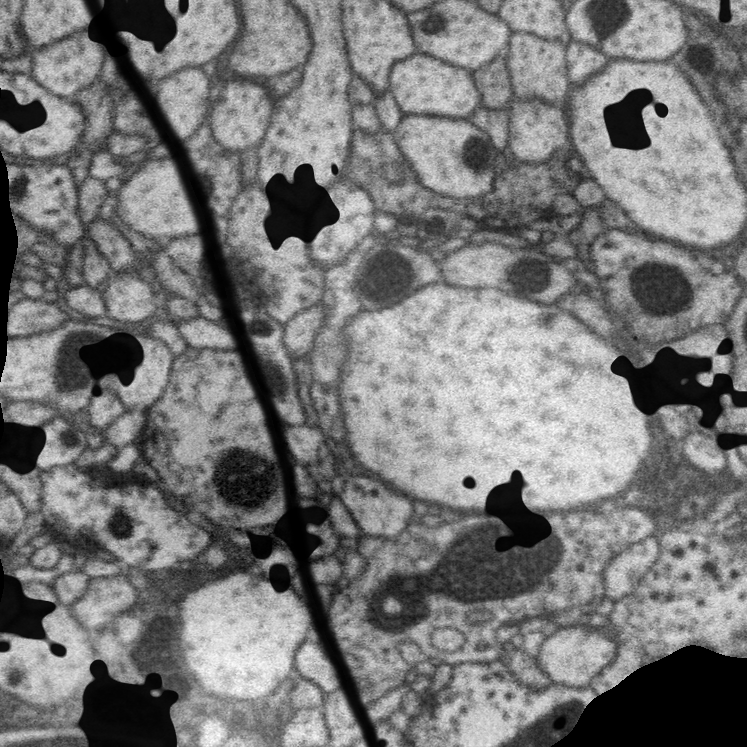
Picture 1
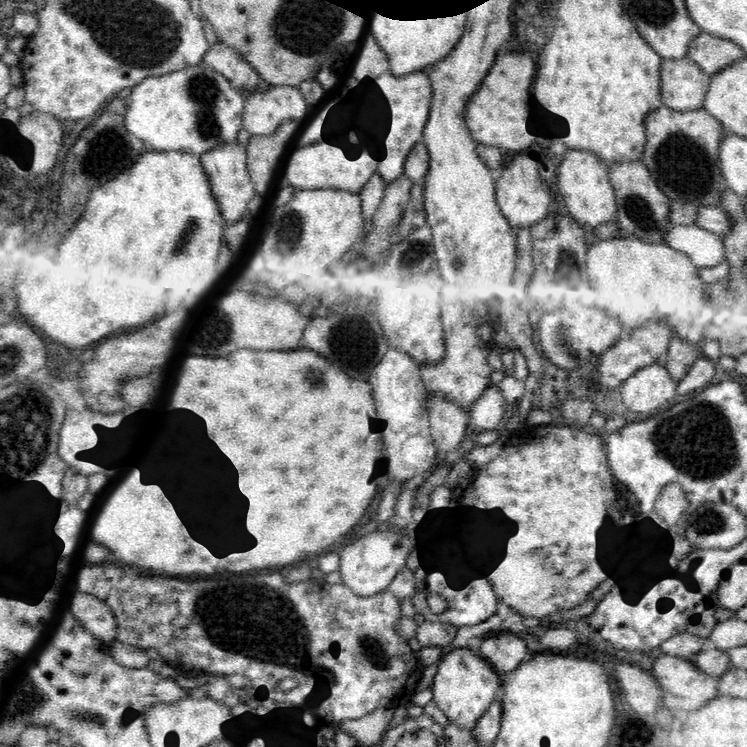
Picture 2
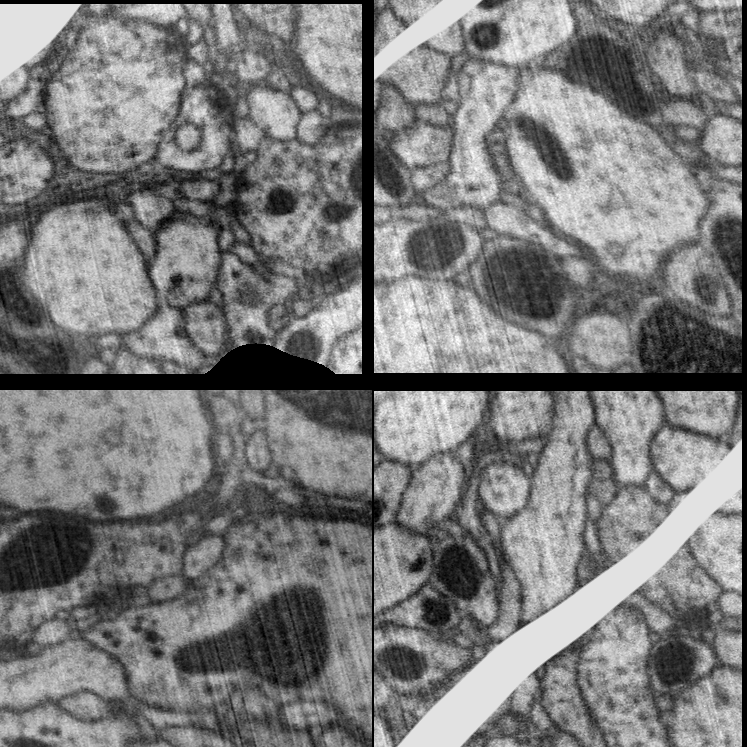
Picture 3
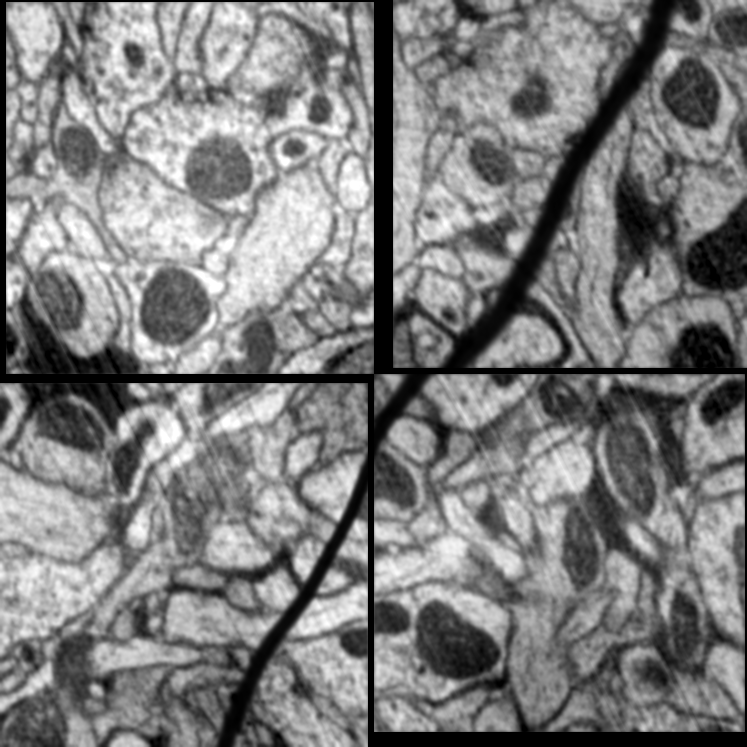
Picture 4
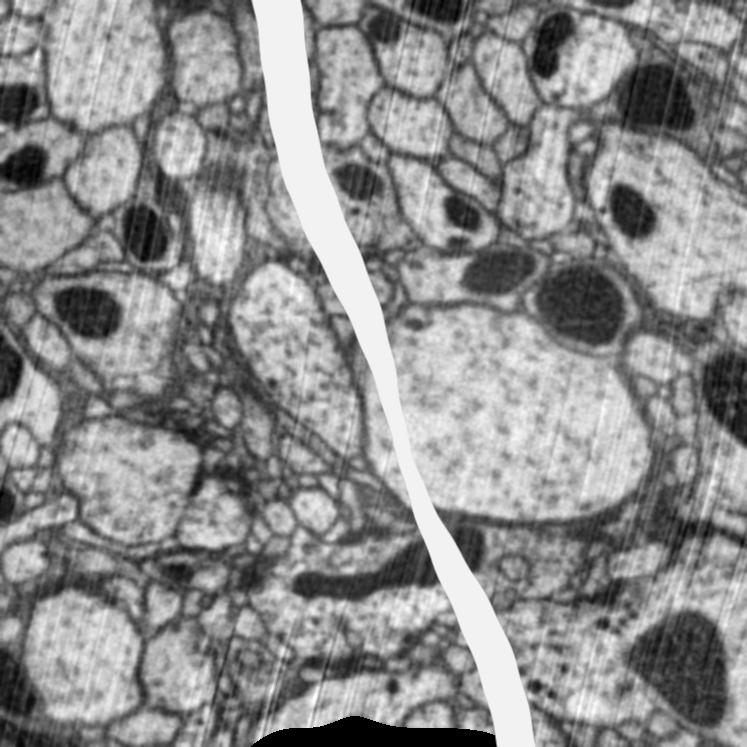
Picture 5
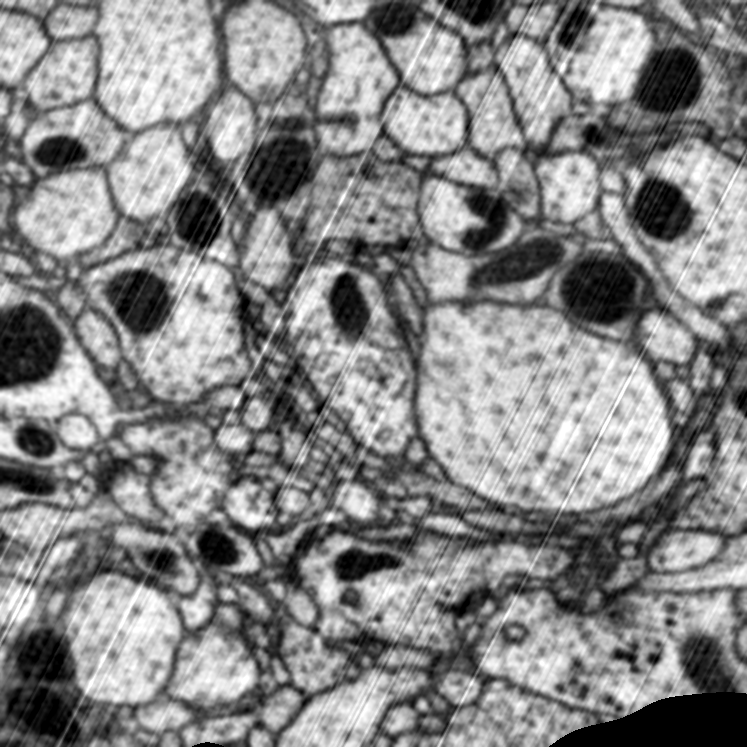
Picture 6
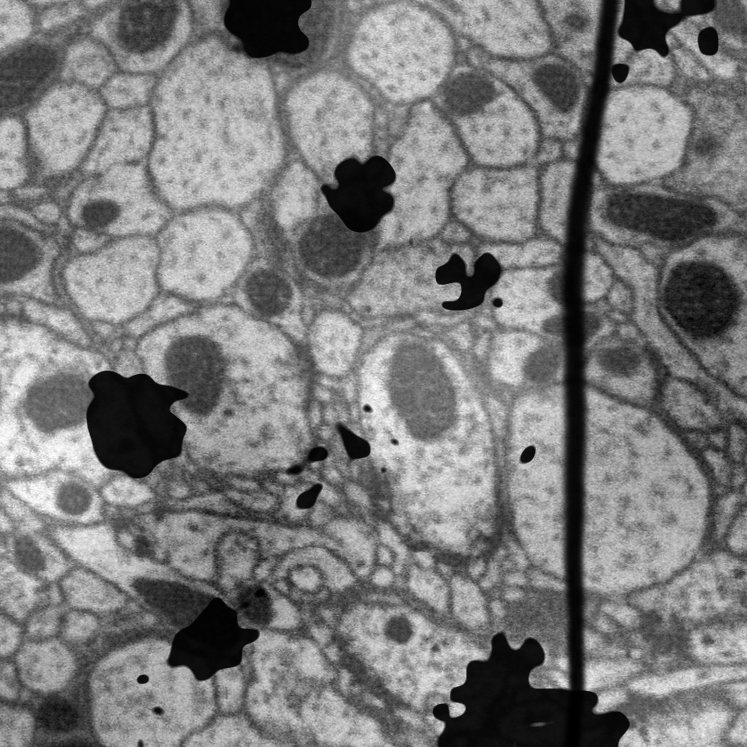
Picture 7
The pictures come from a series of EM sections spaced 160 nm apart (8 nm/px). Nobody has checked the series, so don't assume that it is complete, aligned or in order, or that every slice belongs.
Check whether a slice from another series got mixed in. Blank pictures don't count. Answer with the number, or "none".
4

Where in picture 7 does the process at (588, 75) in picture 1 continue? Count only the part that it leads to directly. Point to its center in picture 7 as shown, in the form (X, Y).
(590, 278)

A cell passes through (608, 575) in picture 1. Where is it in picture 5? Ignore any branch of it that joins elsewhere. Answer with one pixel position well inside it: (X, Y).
(636, 563)

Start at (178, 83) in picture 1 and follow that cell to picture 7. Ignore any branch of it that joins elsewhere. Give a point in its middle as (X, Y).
(204, 252)

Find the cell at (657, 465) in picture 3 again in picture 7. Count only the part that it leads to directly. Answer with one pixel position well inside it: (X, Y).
(501, 205)

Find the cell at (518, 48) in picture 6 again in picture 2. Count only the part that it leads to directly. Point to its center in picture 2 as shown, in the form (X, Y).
(263, 110)

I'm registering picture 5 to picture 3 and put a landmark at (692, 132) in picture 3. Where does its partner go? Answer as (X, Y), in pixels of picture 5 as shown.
(744, 162)

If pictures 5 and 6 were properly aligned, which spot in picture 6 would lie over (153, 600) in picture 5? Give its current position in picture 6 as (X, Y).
(200, 576)

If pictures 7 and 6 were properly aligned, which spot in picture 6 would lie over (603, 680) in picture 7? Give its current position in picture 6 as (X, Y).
(589, 609)

